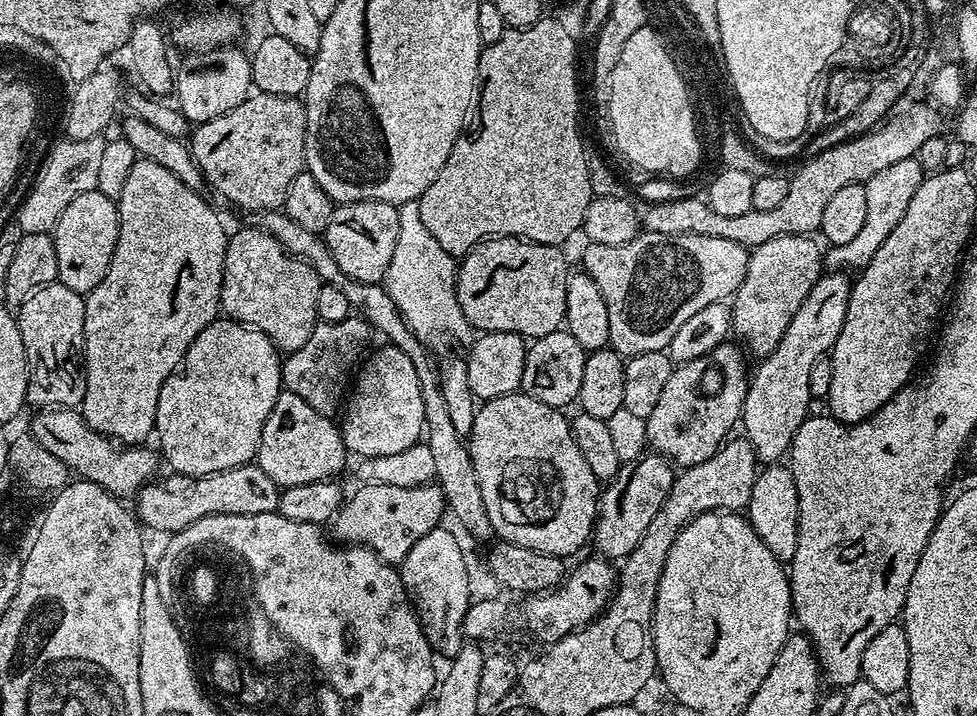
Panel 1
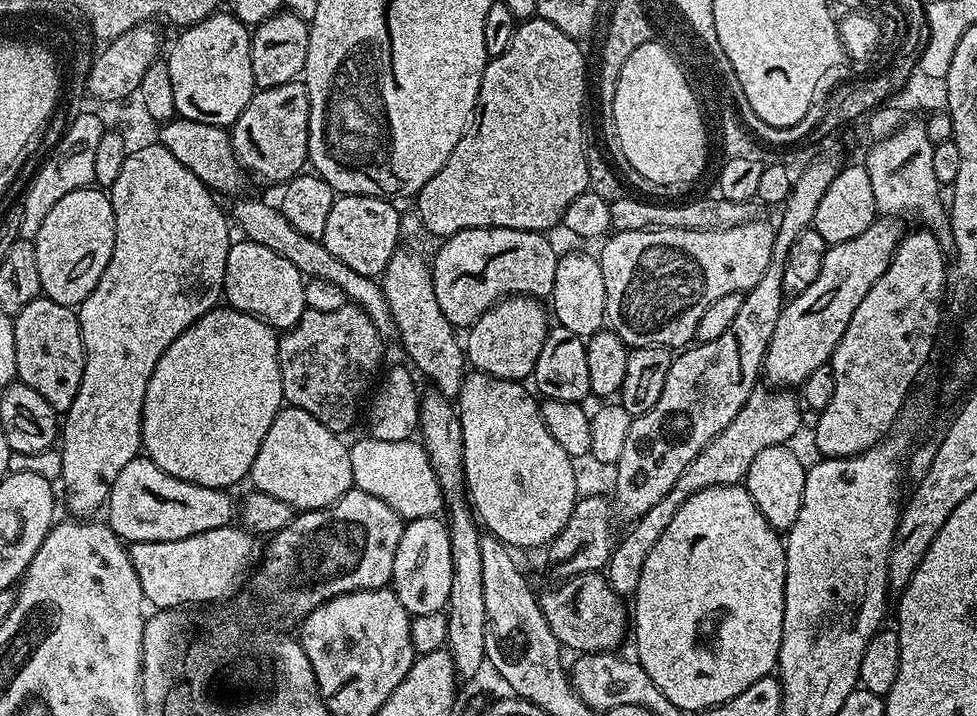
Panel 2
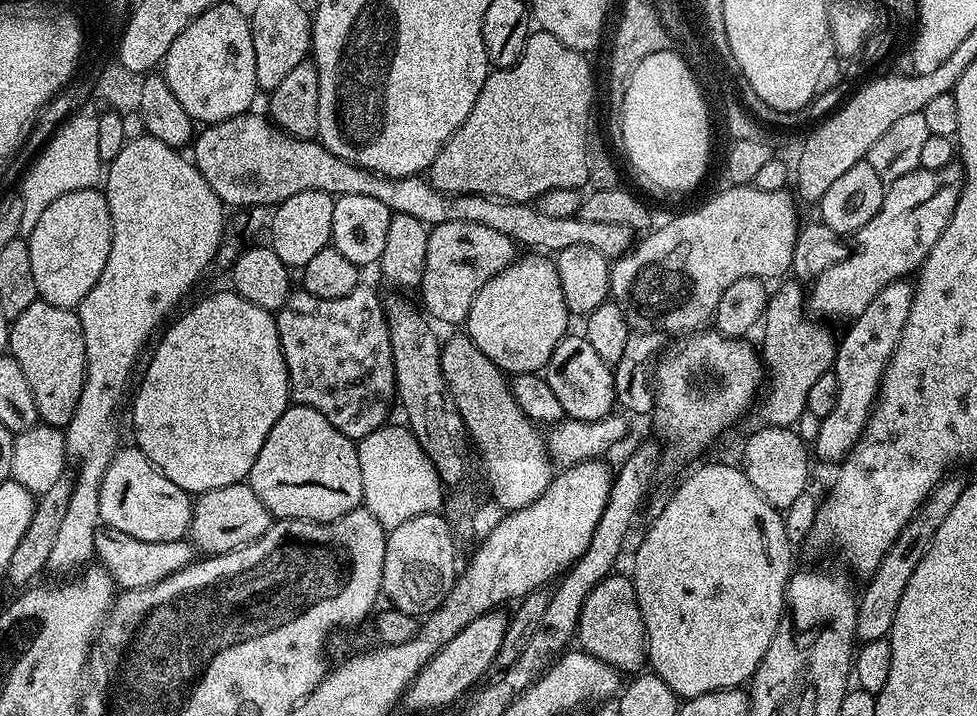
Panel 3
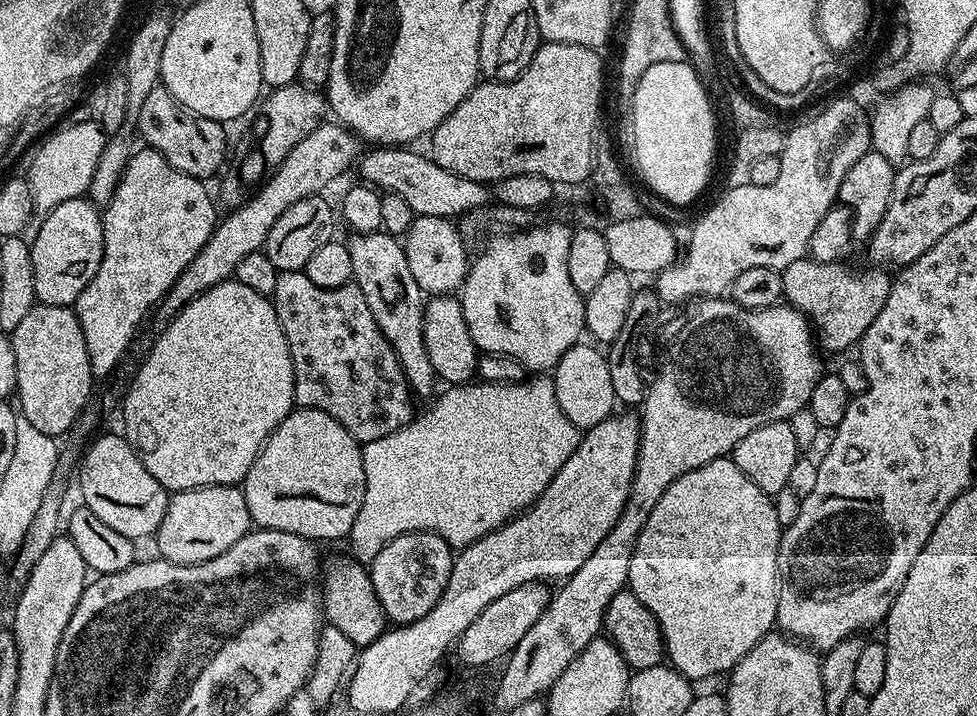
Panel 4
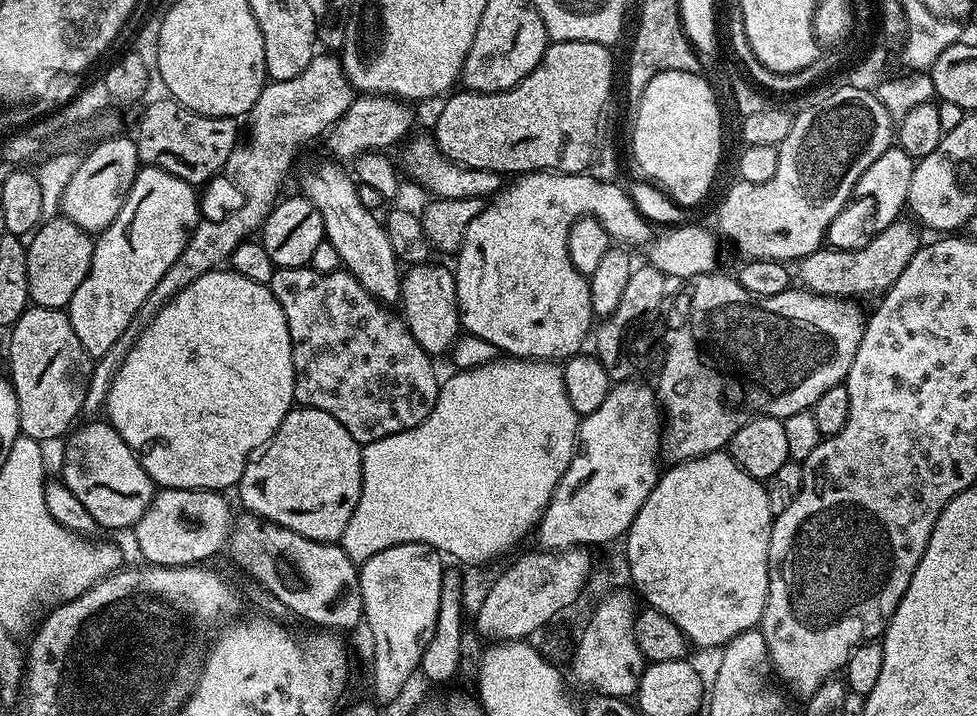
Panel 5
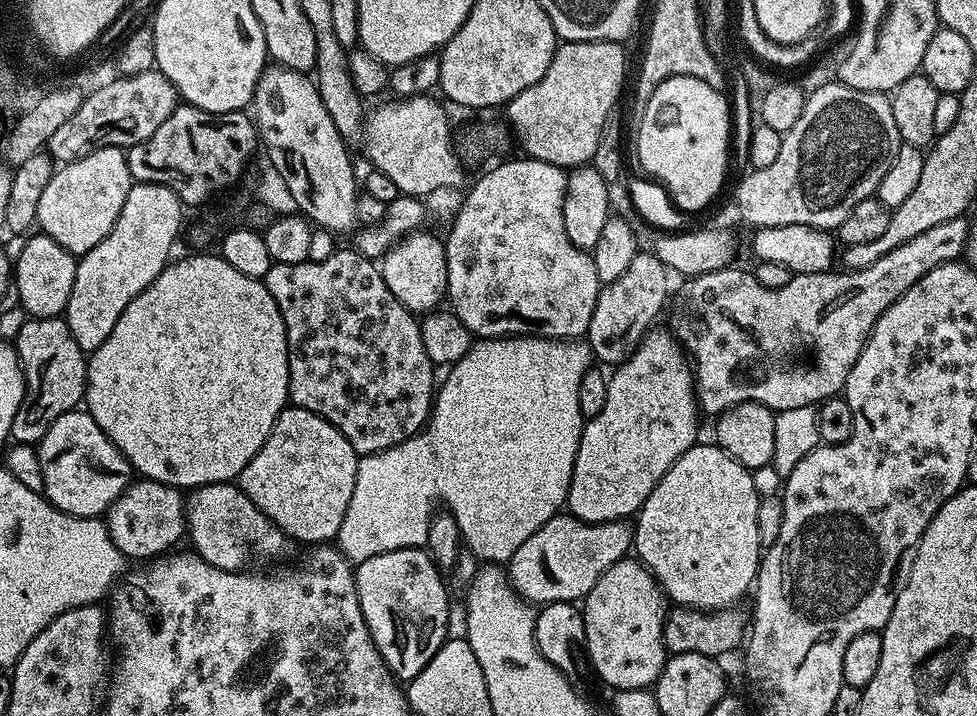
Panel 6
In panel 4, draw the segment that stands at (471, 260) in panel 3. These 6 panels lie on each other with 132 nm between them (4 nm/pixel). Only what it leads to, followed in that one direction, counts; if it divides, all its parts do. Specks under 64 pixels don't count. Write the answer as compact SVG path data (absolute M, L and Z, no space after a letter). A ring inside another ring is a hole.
M416 216L402 237L410 274L414 274L414 282L418 282L421 292L429 297L455 293L468 277L468 248L452 224L455 223L447 216Z

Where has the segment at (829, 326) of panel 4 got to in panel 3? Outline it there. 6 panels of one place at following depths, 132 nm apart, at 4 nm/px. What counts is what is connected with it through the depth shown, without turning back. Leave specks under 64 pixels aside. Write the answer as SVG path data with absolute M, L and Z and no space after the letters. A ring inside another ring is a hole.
M791 283L782 285L777 292L775 289L769 295L762 321L762 363L766 369L766 387L755 412L757 411L756 416L760 419L759 423L769 428L795 426L802 414L808 410L806 397L810 394L814 382L818 382L822 374L833 371L836 362L837 337L832 337L823 328L823 323L810 318L806 311L805 289L803 292L799 283Z

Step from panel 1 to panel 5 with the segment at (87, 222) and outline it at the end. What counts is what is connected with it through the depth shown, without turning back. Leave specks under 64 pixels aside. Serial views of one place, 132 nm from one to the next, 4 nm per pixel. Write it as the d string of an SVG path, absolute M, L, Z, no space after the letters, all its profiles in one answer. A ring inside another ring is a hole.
M60 214L54 220L44 220L35 232L31 233L30 239L27 241L28 257L26 258L26 274L28 275L28 298L29 301L37 308L63 308L67 309L70 298L74 298L74 290L78 290L78 286L82 286L82 278L86 278L86 274L90 270L90 262L92 261L92 245L93 237L89 233L84 232L74 222L70 222L68 217Z

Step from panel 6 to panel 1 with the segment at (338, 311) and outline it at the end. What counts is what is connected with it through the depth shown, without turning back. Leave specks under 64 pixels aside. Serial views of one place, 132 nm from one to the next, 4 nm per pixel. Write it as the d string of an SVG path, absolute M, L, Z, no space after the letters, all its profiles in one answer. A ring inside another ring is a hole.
M349 318L342 322L320 320L314 326L314 334L306 338L306 343L283 357L280 369L283 387L298 394L302 402L314 406L318 414L335 417L345 403L345 393L349 391L354 373L365 355L368 332L370 333L369 325L360 318Z

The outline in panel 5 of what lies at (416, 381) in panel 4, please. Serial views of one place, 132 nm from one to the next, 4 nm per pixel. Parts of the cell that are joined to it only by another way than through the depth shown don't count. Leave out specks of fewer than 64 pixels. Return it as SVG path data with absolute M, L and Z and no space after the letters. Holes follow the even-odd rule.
M327 159L305 166L300 176L299 191L322 214L325 237L332 243L334 250L338 250L341 265L356 277L356 281L375 300L385 306L395 305L400 298L401 277L398 272L396 276L398 257L390 246L388 229L381 217L380 220L376 217L379 215L375 211L362 206L362 198L358 198L357 181L350 175L349 169L335 159Z

